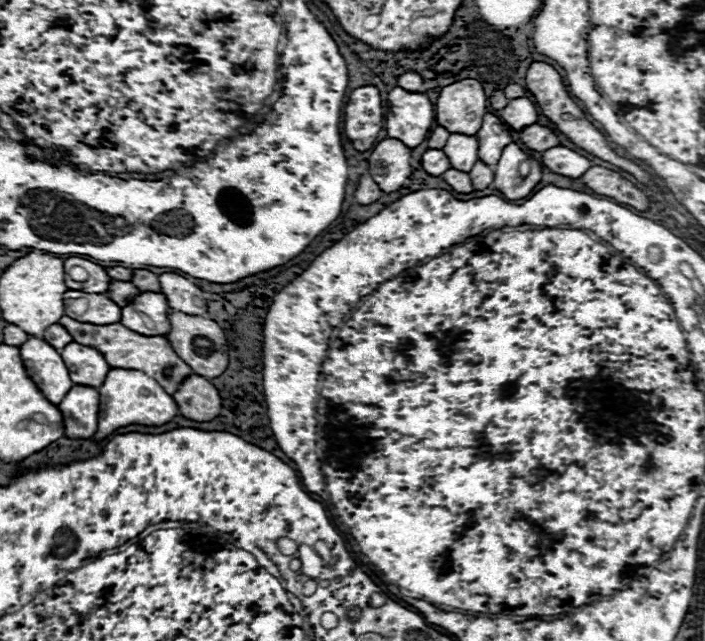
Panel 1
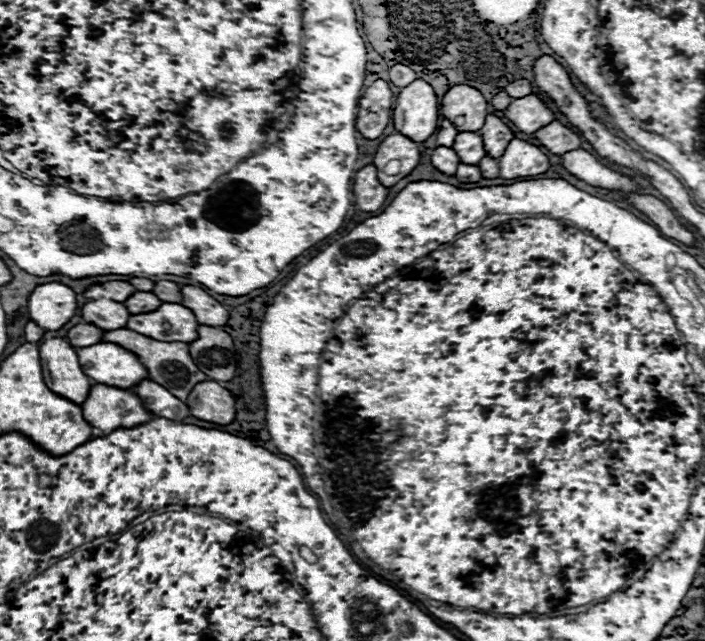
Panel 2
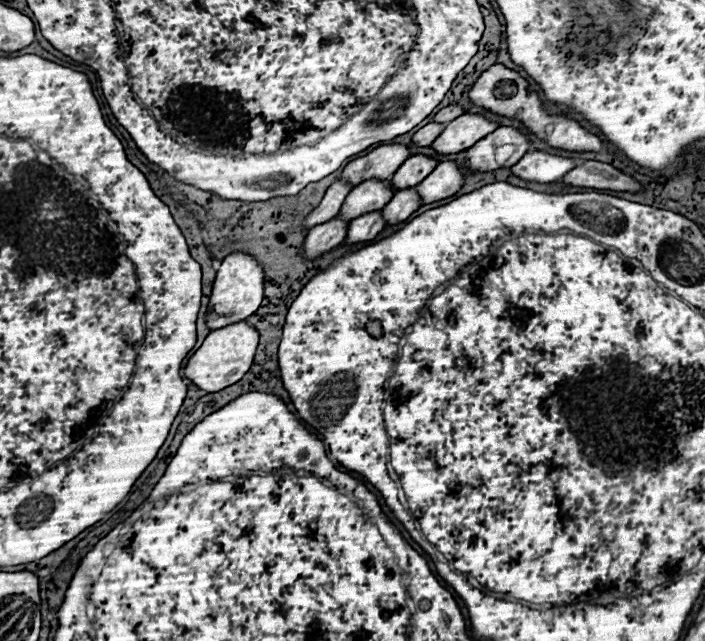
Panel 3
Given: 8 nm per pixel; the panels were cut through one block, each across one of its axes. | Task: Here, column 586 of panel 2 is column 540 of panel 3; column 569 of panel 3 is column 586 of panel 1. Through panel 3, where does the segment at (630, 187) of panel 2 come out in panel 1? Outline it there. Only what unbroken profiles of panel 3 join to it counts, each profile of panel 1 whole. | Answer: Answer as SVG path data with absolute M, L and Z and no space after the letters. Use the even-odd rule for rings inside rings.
M556 146L546 152L542 152L542 164L548 166L552 172L568 176L568 178L580 178L592 162L578 152L566 148L566 146Z

